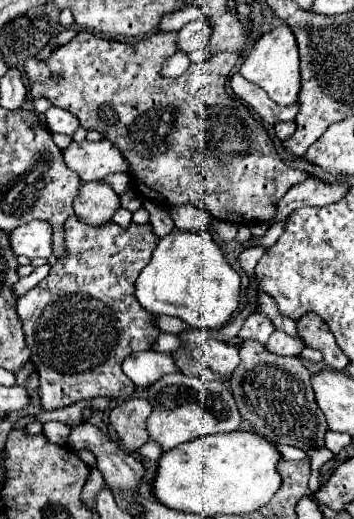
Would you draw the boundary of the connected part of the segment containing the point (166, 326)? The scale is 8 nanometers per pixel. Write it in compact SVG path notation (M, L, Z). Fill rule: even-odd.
M166 315L157 316L155 323L162 332L167 333L178 334L189 329L189 326L180 319Z

